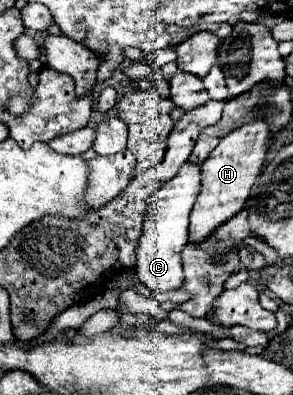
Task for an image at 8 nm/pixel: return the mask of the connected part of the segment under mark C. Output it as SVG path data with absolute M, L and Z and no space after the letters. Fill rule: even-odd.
M184 163L174 179L170 179L168 183L164 183L164 187L160 187L160 191L156 191L156 201L150 203L140 245L136 251L136 275L150 291L178 289L184 281L180 251L188 241L188 215L192 211L196 195L200 193L200 175L202 167L196 167L194 163Z

